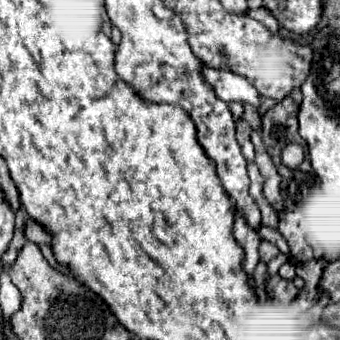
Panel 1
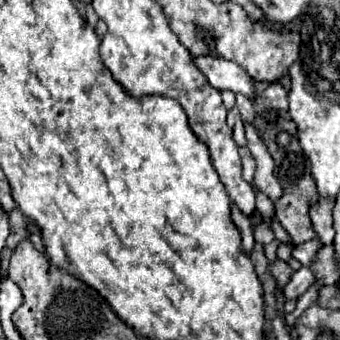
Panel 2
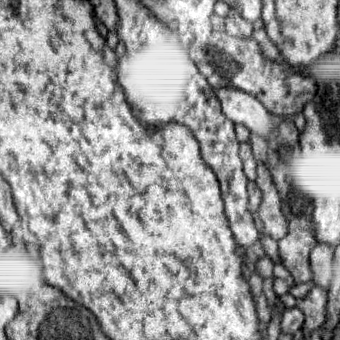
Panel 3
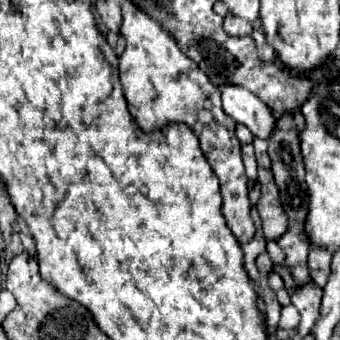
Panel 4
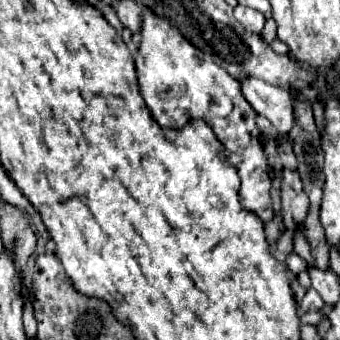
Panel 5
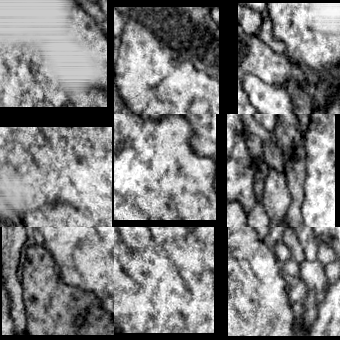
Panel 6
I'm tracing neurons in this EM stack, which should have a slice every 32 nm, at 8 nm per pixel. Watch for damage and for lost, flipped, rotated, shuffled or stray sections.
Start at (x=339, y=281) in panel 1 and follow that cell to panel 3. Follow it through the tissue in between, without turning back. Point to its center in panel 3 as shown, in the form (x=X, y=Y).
(x=315, y=305)

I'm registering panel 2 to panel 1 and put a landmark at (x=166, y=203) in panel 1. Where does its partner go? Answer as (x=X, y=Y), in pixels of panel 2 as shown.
(x=160, y=192)

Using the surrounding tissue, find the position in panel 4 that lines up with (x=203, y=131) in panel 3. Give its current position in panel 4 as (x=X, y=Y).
(x=202, y=128)

